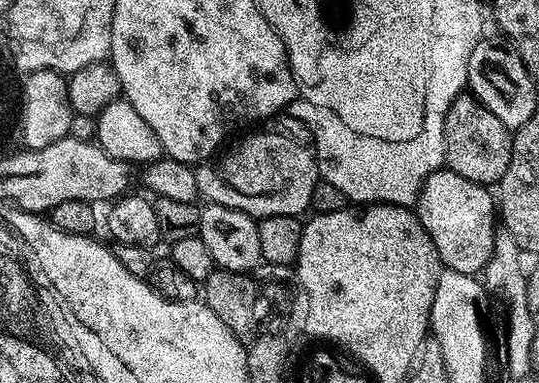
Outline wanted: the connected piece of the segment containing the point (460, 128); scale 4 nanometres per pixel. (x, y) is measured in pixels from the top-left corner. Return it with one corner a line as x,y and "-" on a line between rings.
469,93
456,97
446,114
446,149
445,166
451,171
460,173
460,177
468,177
468,181
476,181
483,185
496,185
504,177
508,169
508,161
512,161
512,145
514,137
511,128
488,113
480,100

